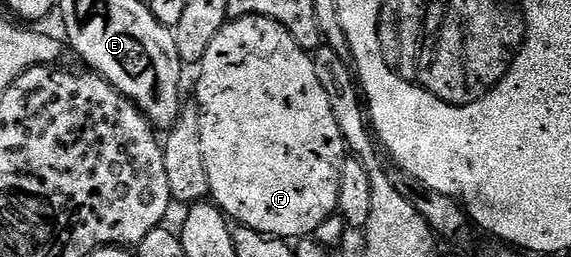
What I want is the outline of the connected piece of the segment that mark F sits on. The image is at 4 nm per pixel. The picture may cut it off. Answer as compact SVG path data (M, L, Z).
M243 16L226 21L223 29L211 40L211 48L207 48L207 56L199 64L201 75L197 78L197 103L195 109L199 115L201 143L203 144L203 164L207 164L207 180L212 201L234 223L246 226L260 234L270 234L273 238L300 240L310 237L327 216L338 213L337 201L341 187L341 169L347 157L345 138L339 132L339 124L335 120L335 112L331 112L331 100L327 100L327 92L323 92L323 84L319 84L319 76L315 76L315 64L310 51L303 49L291 36L291 32L283 24L273 18L263 16Z

